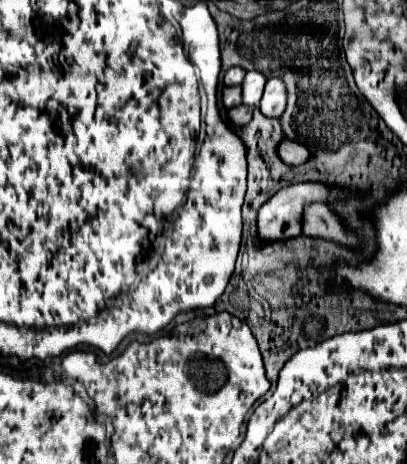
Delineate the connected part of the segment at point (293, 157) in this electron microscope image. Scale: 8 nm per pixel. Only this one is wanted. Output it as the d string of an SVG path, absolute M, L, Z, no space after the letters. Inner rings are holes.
M284 138L280 142L280 146L278 146L278 156L280 156L280 160L284 160L284 164L300 166L300 164L304 164L308 160L308 150L302 144Z

